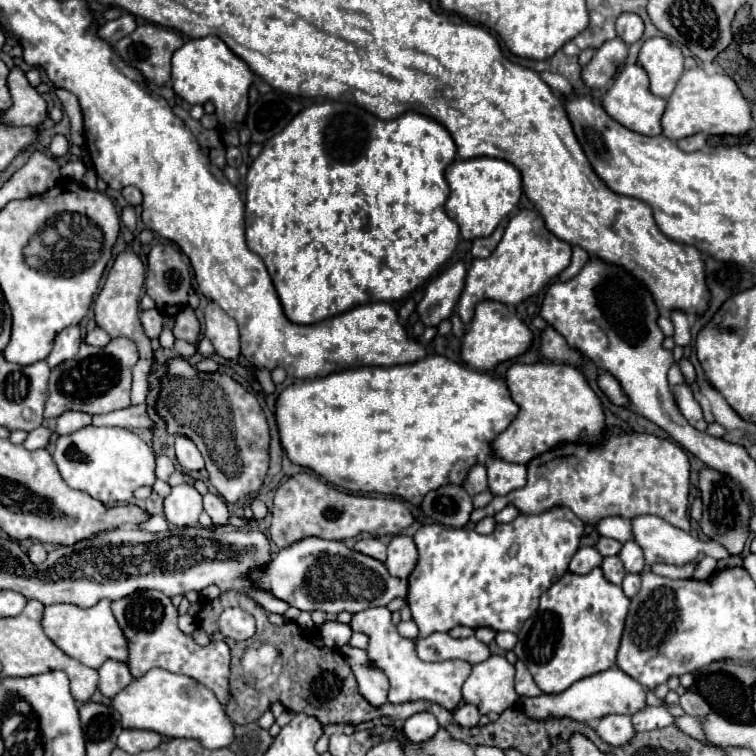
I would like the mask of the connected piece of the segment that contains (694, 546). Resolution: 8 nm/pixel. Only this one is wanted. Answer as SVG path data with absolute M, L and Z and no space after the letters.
M640 515L636 519L632 519L632 529L634 529L634 541L644 549L644 557L646 557L646 565L654 565L654 563L670 563L670 565L688 565L688 563L696 563L698 553L710 555L716 560L725 559L729 553L725 547L708 540L701 541L697 537L692 537L690 533L676 529L674 525L670 525L668 521L664 521L662 517L656 515Z

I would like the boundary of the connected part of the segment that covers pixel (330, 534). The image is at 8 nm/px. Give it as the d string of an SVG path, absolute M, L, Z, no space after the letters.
M298 473L282 483L274 495L270 539L276 547L288 547L304 537L322 539L350 539L360 533L370 533L374 537L398 535L402 529L410 527L414 517L410 509L394 497L364 497L338 491L320 477L312 473Z

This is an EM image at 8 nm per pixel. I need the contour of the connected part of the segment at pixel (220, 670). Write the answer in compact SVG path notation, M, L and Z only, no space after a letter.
M136 591L124 599L112 601L112 611L130 645L128 669L132 677L140 677L152 667L160 667L172 673L182 673L206 685L210 691L214 691L218 701L226 705L228 675L230 675L230 649L224 641L212 641L206 647L196 645L190 635L184 635L178 629L178 611L172 605L172 601L160 591Z

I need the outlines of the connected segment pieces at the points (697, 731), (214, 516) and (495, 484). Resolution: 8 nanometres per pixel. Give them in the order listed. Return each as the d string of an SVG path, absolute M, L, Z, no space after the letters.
M690 715L678 717L678 719L676 719L676 725L678 725L684 733L688 733L692 739L696 739L696 741L700 741L700 743L704 743L704 745L712 745L712 743L704 737L704 729L700 729L700 723L698 723L694 717L690 717Z
M208 493L208 495L204 497L204 511L210 515L210 519L212 519L214 525L226 525L226 523L228 523L230 513L228 513L226 503L224 503L222 497Z
M492 457L488 463L488 489L492 495L508 495L526 485L526 465Z

